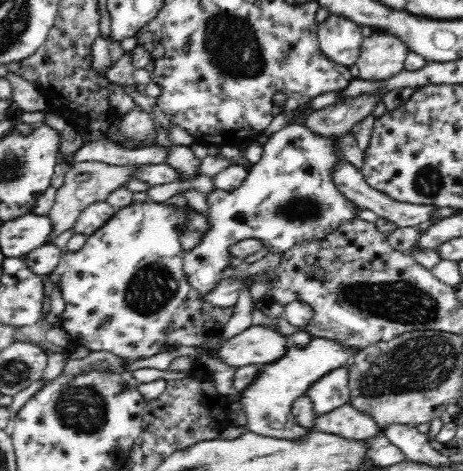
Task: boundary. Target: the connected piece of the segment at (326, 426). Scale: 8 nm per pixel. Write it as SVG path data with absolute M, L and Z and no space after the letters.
M343 404L331 412L316 415L315 432L325 432L350 440L367 440L380 433L375 421L369 415L355 409L351 404Z

